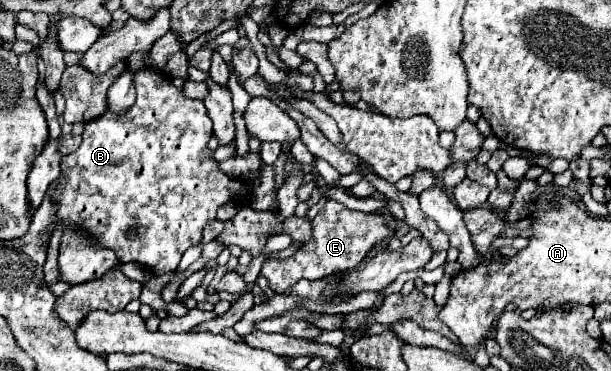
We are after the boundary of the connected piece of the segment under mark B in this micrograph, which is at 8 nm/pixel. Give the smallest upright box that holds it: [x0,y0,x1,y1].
[54,67,252,275]

